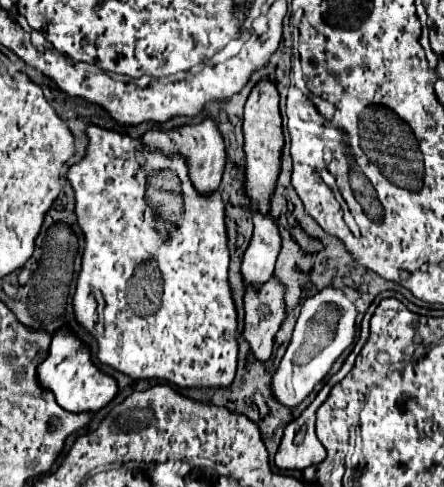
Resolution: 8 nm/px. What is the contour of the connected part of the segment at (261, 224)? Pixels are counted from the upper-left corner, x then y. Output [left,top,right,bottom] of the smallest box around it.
[240,213,280,291]

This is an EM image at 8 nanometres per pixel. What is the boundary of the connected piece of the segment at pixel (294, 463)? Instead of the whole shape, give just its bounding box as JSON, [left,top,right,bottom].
[274,331,364,471]

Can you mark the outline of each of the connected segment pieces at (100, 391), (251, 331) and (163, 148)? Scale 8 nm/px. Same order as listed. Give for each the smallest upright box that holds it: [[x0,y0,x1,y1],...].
[[38,329,118,413],[242,277,284,361],[142,119,226,195]]

